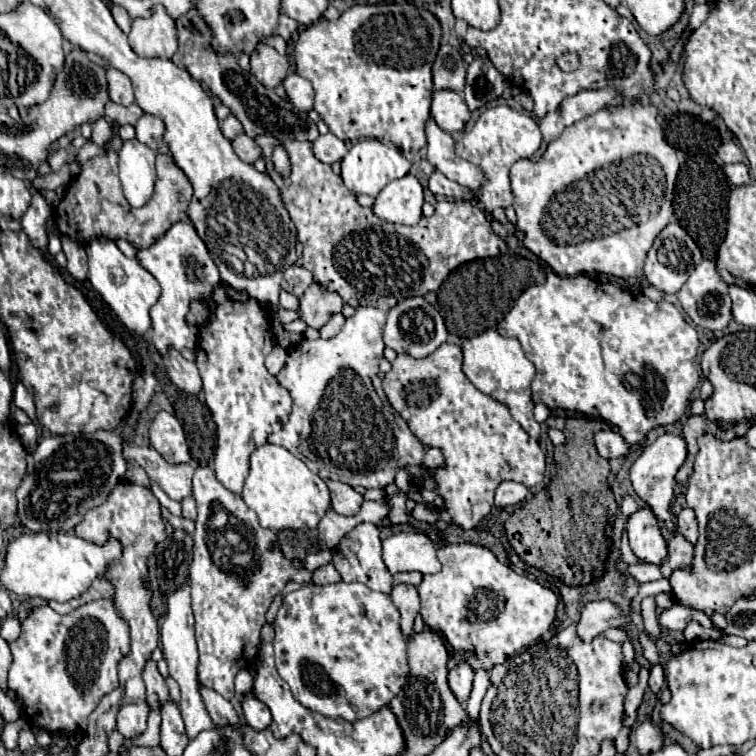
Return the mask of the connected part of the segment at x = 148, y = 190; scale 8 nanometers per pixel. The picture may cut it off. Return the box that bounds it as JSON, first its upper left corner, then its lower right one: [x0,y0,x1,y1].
[118,140,156,208]

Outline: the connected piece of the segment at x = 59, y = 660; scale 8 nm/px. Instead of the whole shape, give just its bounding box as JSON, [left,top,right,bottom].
[8,600,130,734]

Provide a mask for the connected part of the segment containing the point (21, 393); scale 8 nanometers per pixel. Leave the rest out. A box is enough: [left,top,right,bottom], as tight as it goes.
[14,382,36,420]

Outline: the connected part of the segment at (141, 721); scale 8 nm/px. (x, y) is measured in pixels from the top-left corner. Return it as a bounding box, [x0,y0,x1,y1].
[118,704,148,738]

